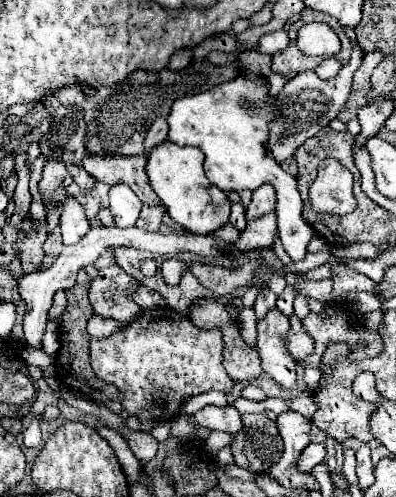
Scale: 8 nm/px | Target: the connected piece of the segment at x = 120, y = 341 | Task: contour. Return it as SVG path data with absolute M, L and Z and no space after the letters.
M166 306L140 312L124 332L104 340L92 338L90 364L100 380L124 392L122 406L142 420L144 432L150 432L154 420L174 418L186 396L208 390L230 392L234 386L222 368L220 330L198 330L186 316Z

